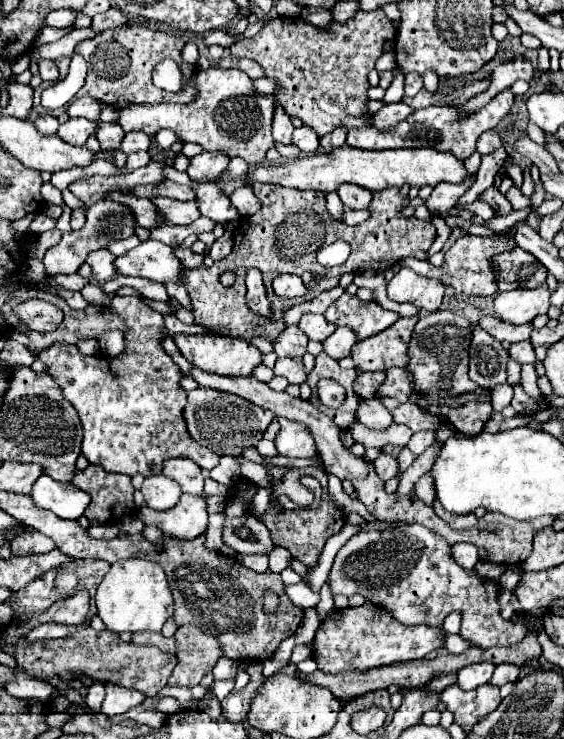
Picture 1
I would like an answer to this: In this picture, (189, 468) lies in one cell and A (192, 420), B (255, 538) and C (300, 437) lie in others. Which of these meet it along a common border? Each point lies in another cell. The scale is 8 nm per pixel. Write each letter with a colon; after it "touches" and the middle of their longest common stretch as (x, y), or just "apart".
A: apart
B: apart
C: apart

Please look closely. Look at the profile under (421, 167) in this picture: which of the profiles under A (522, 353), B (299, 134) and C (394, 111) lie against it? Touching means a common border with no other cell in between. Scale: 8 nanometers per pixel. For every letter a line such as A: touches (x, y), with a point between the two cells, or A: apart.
A: apart
B: touches (310, 154)
C: apart

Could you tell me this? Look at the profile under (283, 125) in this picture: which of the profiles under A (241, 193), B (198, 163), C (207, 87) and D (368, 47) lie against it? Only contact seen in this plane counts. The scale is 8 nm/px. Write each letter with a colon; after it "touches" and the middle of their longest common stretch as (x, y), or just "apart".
A: apart
B: apart
C: touches (271, 124)
D: touches (283, 108)

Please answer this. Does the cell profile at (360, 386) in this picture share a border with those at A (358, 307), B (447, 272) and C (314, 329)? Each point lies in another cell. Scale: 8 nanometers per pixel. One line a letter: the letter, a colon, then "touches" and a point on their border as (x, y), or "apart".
A: apart
B: apart
C: apart

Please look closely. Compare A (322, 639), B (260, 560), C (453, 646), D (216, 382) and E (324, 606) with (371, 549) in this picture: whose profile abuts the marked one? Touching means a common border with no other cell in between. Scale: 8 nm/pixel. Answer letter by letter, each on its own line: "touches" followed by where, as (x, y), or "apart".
A: touches (397, 619)
B: apart
C: touches (466, 639)
D: touches (418, 523)
E: touches (330, 588)

